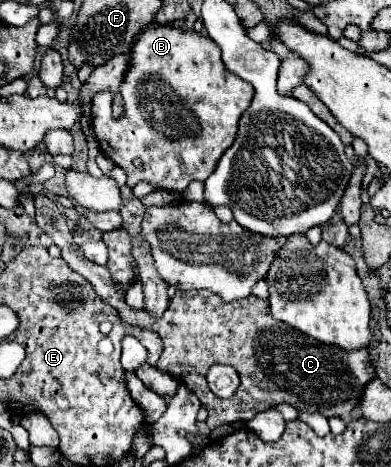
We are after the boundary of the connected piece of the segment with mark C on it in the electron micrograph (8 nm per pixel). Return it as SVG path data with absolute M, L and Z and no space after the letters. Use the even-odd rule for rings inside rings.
M46 195L34 197L36 205L36 223L52 237L52 241L62 249L62 259L72 271L82 275L92 283L94 291L118 309L120 317L138 327L152 329L160 335L164 351L158 361L158 369L174 375L180 383L196 393L202 405L208 407L206 425L210 429L232 425L236 421L248 421L260 411L266 411L278 403L288 403L298 411L322 413L326 419L340 417L350 419L352 411L362 399L362 389L374 379L374 365L370 363L368 349L344 351L334 345L326 345L298 333L298 329L272 319L268 301L262 301L254 295L244 297L242 301L226 303L216 293L202 291L176 291L170 299L168 309L160 319L152 319L148 311L136 311L126 305L122 293L114 289L114 283L108 275L108 269L88 261L74 235L70 231L68 219L62 209ZM224 363L232 365L240 375L240 387L230 399L216 397L206 383L206 373L212 365Z

